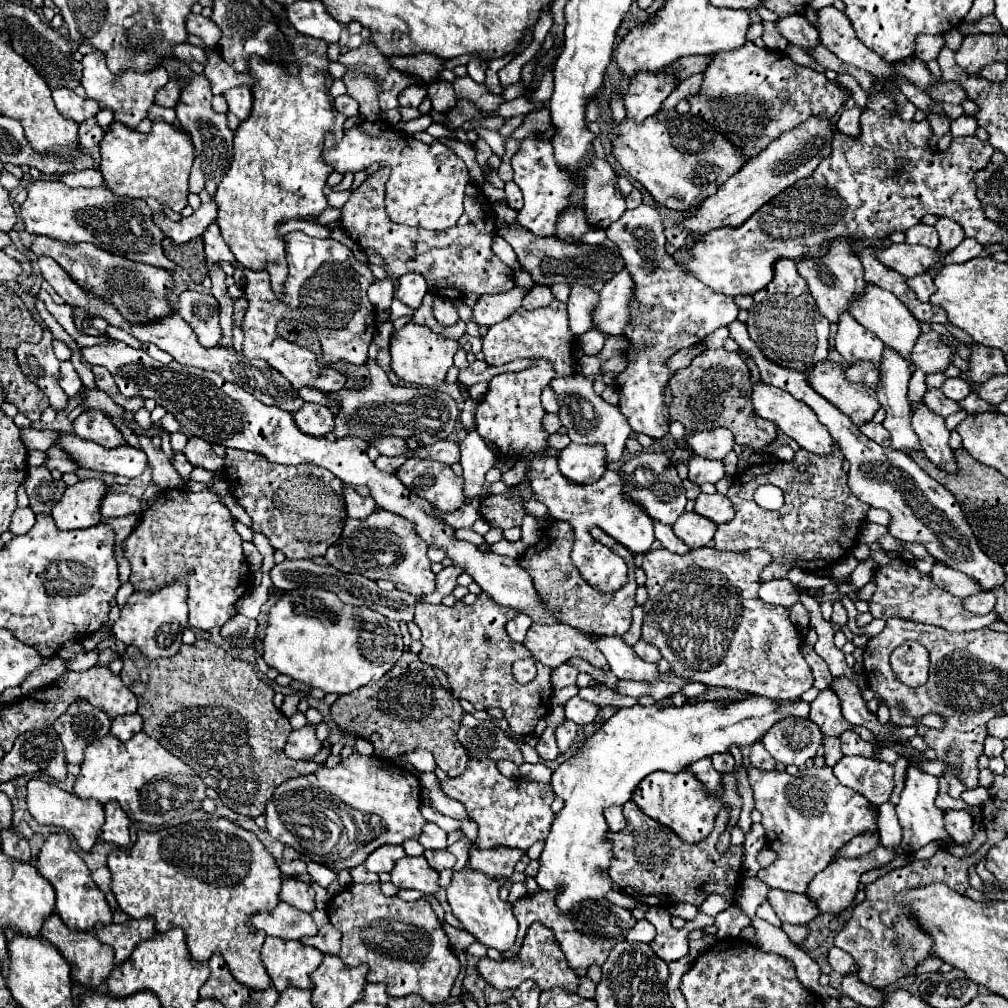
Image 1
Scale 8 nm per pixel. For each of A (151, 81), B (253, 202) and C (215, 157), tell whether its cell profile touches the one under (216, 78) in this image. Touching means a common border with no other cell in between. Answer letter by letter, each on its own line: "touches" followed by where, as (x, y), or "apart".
A: apart
B: touches (252, 78)
C: touches (209, 83)

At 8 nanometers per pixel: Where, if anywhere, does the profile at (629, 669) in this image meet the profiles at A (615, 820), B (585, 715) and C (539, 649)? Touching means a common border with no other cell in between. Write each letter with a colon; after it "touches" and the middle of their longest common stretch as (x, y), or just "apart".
A: apart
B: apart
C: touches (601, 653)

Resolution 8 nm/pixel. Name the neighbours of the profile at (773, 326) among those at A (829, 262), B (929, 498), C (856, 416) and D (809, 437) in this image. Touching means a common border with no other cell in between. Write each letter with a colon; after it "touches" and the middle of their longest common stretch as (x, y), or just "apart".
A: touches (811, 294)
B: touches (766, 357)
C: touches (816, 363)
D: apart

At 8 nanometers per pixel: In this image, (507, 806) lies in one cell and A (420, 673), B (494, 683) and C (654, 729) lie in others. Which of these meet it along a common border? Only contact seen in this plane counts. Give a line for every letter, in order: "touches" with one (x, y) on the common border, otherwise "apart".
A: touches (462, 771)
B: apart
C: touches (550, 826)

